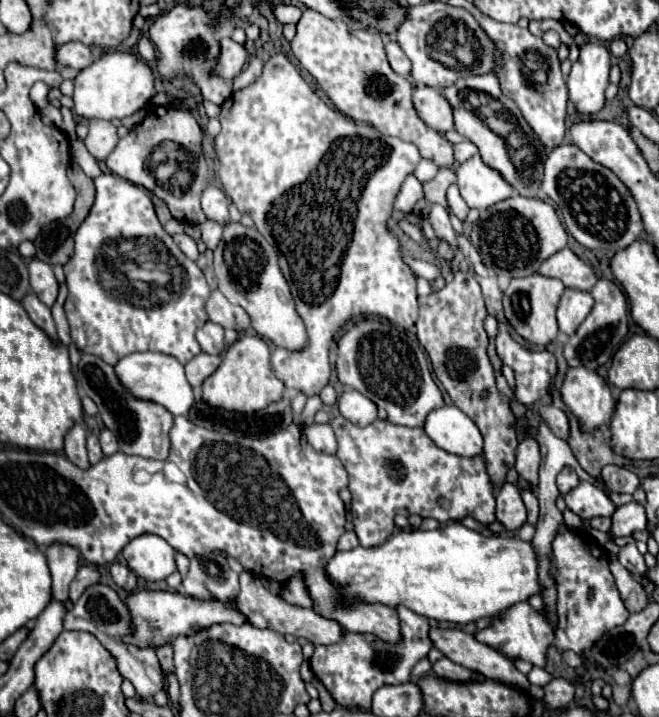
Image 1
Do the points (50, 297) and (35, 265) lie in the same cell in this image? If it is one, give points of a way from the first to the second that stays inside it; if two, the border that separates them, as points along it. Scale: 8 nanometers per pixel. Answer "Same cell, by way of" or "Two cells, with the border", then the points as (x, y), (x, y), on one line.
Same cell, by way of (45, 273)

